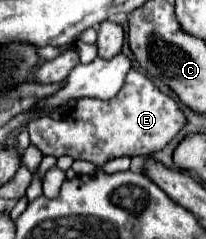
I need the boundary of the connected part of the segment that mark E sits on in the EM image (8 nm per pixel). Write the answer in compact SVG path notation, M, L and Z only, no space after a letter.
M131 70L125 76L125 84L113 100L85 98L77 100L75 110L61 118L37 118L27 130L31 144L41 150L41 154L63 156L69 154L75 160L89 160L95 166L103 166L111 158L119 156L147 156L161 150L175 134L183 128L185 114L175 104L173 98L159 92L159 88L139 70Z

